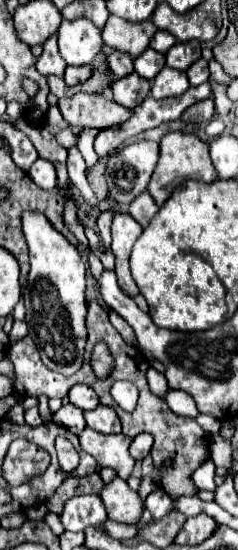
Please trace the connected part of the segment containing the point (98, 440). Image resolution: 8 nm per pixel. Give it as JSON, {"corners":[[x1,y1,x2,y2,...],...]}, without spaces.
{"corners":[[85,428,79,434,79,442,81,442,81,448,87,454,91,454,99,466,113,468,117,476,121,476,123,480,131,476,131,470,135,464,135,460,129,454,131,438,123,434,101,434,97,430]]}

